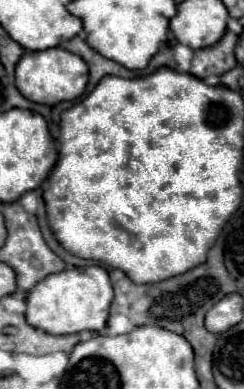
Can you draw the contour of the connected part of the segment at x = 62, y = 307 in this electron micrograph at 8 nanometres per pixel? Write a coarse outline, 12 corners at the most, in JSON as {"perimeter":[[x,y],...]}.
{"perimeter":[[101,266],[49,274],[27,322],[49,334],[99,332],[113,286]]}

